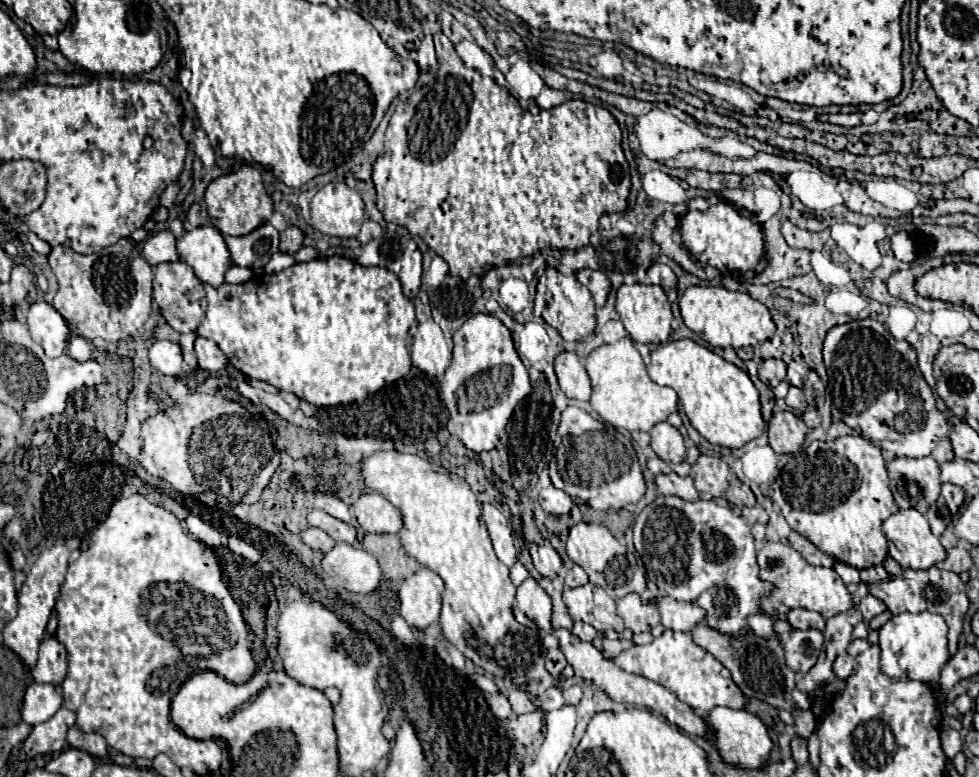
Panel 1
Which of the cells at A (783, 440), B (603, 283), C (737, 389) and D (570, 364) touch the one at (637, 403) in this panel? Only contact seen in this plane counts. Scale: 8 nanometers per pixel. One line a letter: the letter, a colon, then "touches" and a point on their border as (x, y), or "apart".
A: apart
B: apart
C: touches (663, 385)
D: touches (590, 380)

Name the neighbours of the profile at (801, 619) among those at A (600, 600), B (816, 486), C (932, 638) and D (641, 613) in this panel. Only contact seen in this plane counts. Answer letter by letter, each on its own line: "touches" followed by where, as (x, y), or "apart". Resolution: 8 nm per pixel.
A: apart
B: apart
C: apart
D: apart

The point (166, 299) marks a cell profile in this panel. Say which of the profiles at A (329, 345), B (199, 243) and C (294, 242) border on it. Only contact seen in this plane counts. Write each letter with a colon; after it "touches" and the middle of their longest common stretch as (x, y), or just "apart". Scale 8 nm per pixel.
A: touches (205, 309)
B: touches (192, 270)
C: apart

